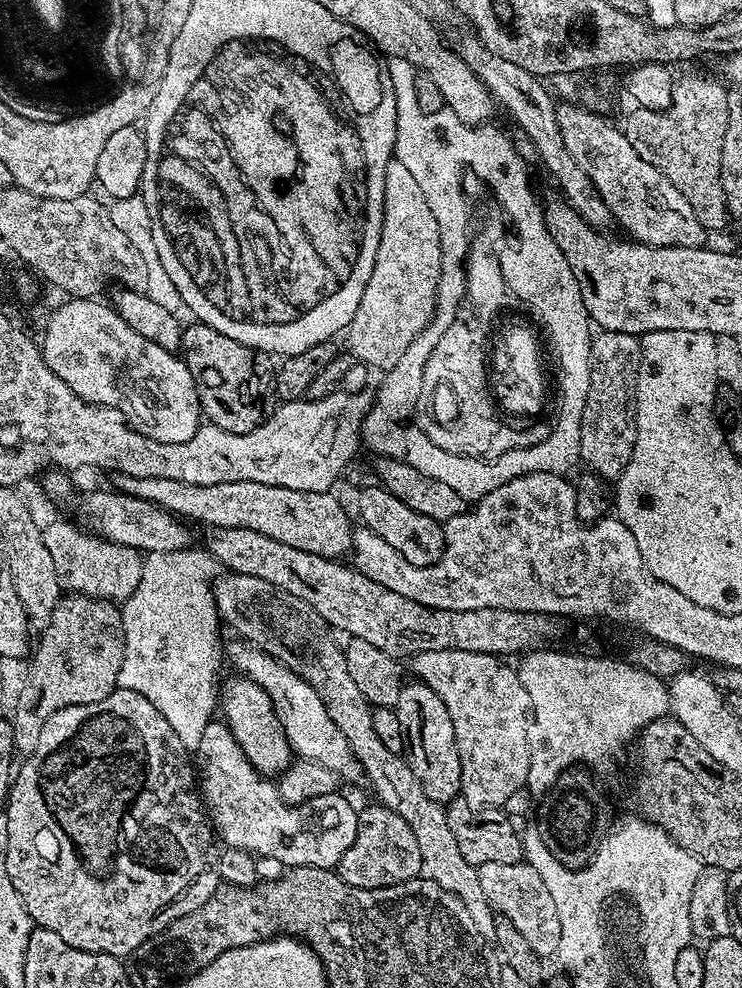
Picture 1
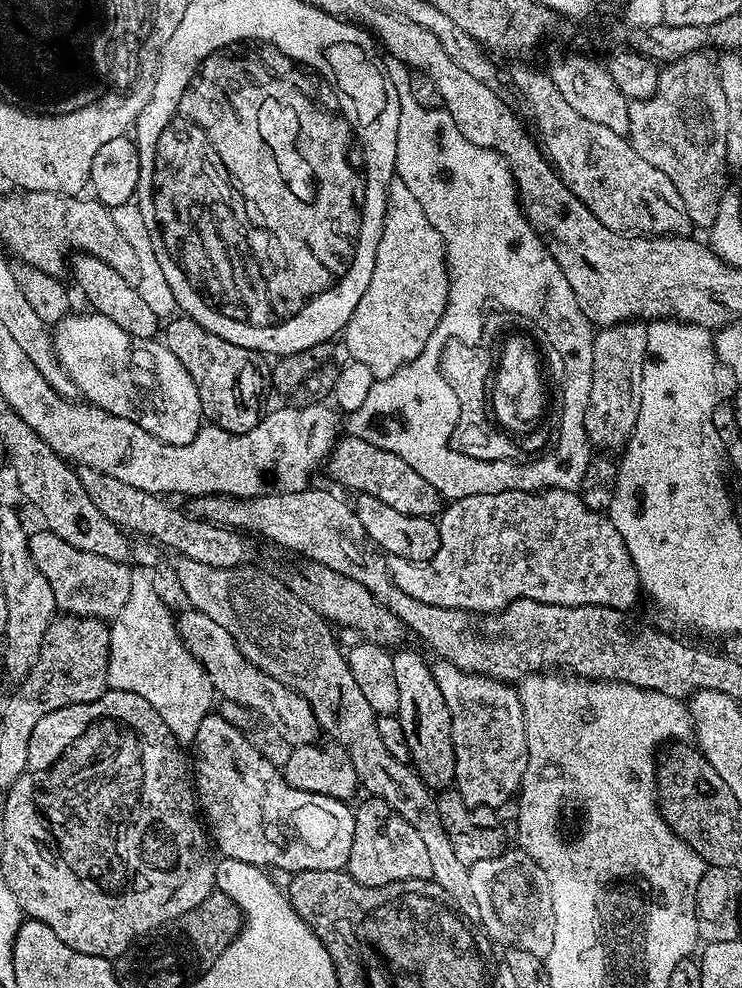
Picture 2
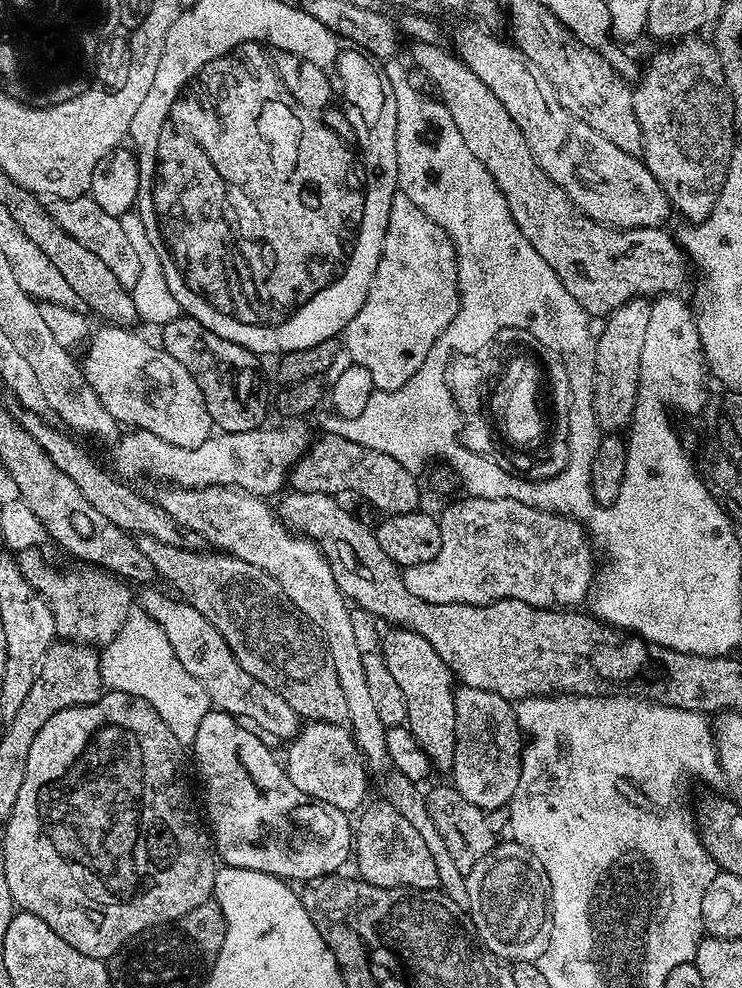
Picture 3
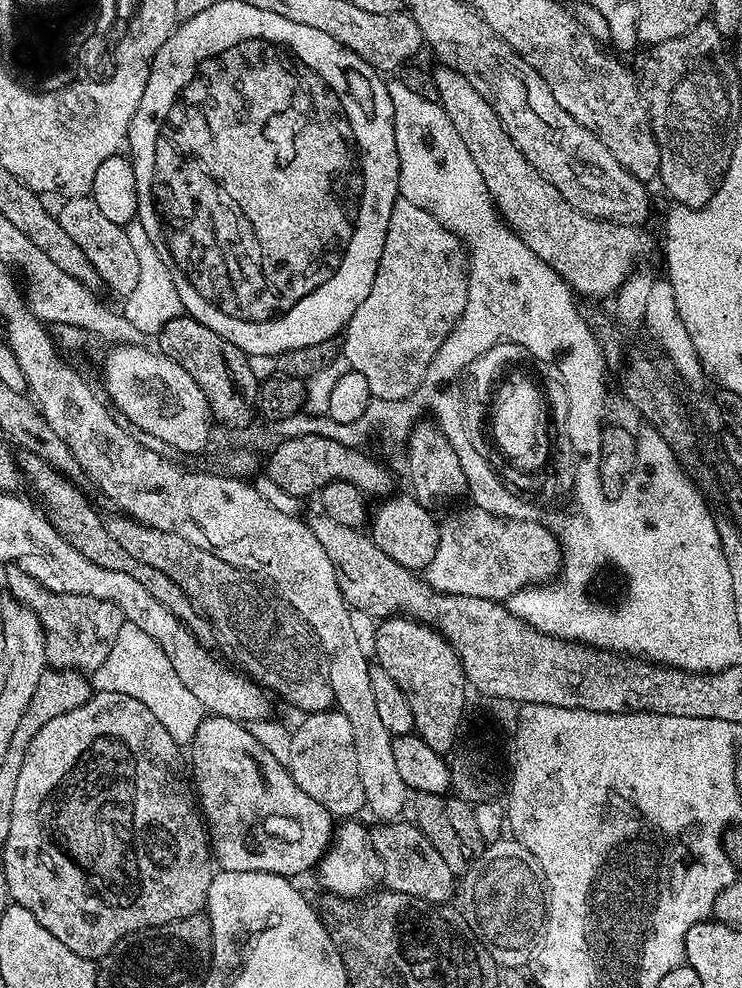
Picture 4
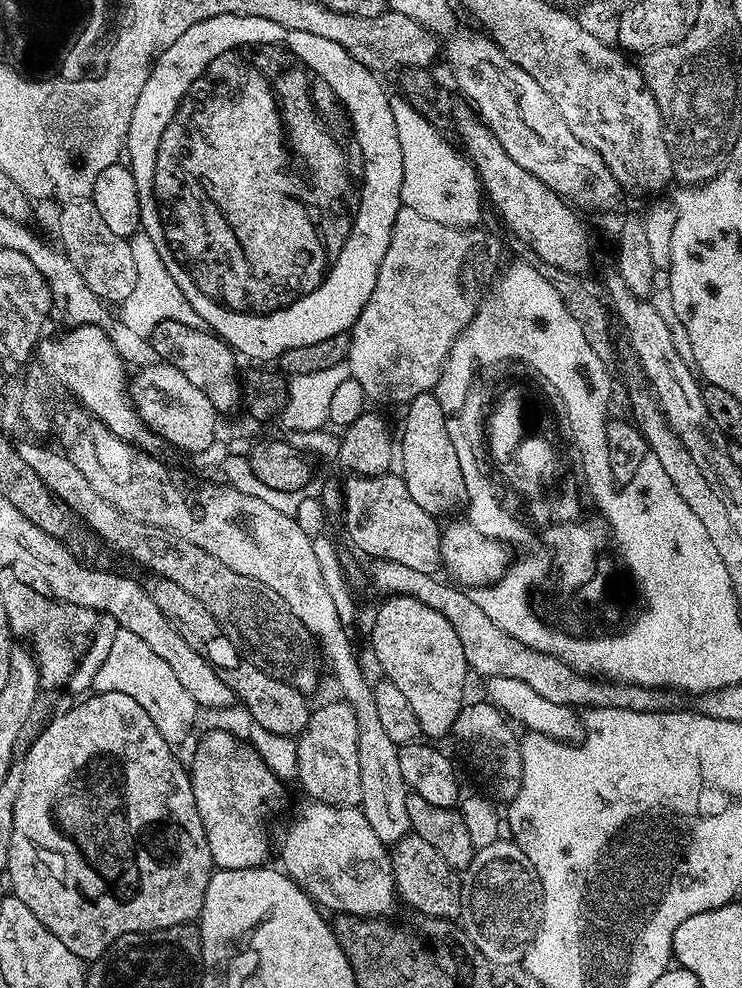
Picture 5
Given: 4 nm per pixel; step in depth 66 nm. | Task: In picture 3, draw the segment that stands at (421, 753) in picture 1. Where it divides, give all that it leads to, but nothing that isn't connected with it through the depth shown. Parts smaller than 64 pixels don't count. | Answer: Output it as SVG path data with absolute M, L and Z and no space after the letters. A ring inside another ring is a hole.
M393 627L384 636L382 655L390 674L402 689L406 698L406 726L418 738L418 746L426 750L433 769L437 773L451 773L456 753L456 711L454 710L454 677L446 662L435 652L434 646L405 628Z

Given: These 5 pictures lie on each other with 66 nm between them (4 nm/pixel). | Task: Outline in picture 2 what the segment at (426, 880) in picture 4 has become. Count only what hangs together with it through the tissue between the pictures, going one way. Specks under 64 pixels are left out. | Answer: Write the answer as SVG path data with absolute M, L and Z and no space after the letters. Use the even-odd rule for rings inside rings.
M365 795L354 811L354 842L346 870L362 886L386 886L403 880L426 880L431 877L430 857L418 830L377 796Z

